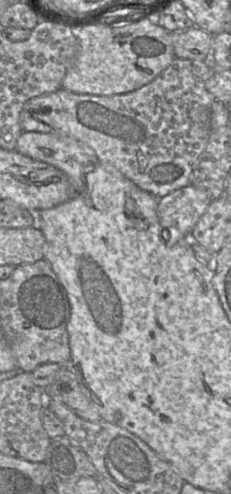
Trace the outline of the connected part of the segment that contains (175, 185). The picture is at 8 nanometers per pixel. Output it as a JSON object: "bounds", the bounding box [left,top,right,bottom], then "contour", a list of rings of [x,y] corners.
{"bounds":[20,56,215,198],"contour":[[[211,56],[209,65],[200,60],[175,57],[151,82],[129,93],[98,96],[76,94],[61,88],[24,104],[20,115],[21,129],[22,132],[54,133],[75,139],[90,147],[101,162],[112,165],[140,189],[162,198],[191,185],[191,175],[211,132],[210,112],[215,99],[206,89],[206,81],[212,74]]]}

